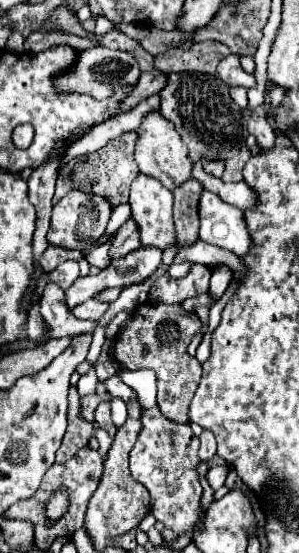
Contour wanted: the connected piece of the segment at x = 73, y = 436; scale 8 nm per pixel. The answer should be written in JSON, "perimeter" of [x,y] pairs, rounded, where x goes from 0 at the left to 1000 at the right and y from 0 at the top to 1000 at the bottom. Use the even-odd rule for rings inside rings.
{"perimeter":[[[237,700],[231,703],[231,772],[211,790],[204,812],[191,816],[191,834],[231,834],[271,808],[291,805],[298,790],[318,779],[311,769],[271,765],[258,743],[264,743],[264,711],[258,711],[258,700]]]}

